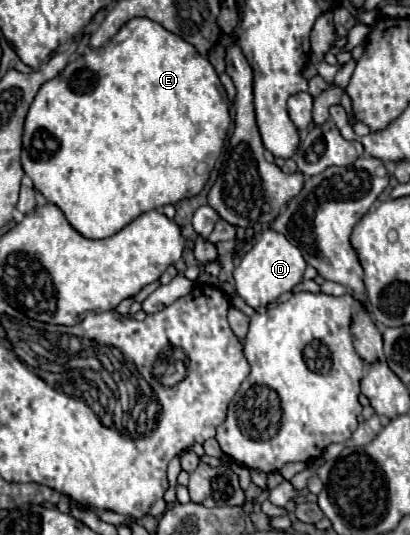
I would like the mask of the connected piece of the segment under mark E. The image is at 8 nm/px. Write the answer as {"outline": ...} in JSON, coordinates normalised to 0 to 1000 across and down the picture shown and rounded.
{"outline":[[[324,34],[285,60],[285,67],[276,67],[246,90],[217,93],[217,97],[188,105],[183,112],[173,112],[159,123],[159,131],[144,142],[134,142],[129,150],[110,153],[100,161],[100,168],[90,172],[90,179],[71,202],[71,213],[61,221],[51,307],[56,307],[61,325],[80,336],[85,351],[110,366],[110,374],[120,381],[134,381],[159,400],[163,415],[198,441],[266,445],[349,396],[383,393],[383,389],[398,389],[402,381],[432,381],[451,370],[480,366],[510,336],[515,314],[524,310],[524,295],[539,288],[559,232],[563,232],[563,217],[559,217],[554,176],[549,176],[549,164],[544,164],[524,127],[510,120],[510,112],[495,108],[461,79],[451,79],[437,67],[427,67],[422,60],[402,56],[393,45],[383,45],[363,34]]]}

